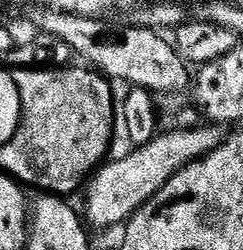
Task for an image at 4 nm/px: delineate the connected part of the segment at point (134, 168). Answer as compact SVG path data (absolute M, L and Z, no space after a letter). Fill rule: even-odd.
M203 124L190 129L174 128L167 134L158 132L150 143L135 146L132 154L124 160L107 161L89 179L88 189L85 191L85 221L98 230L110 230L118 225L121 227L129 222L130 217L144 203L156 196L156 192L160 192L160 188L164 188L164 184L168 184L168 180L172 180L176 172L180 172L188 164L207 158L216 148L226 143L227 137L227 127L222 124Z

